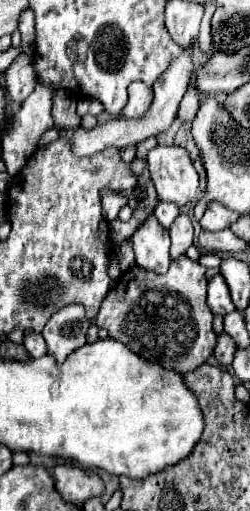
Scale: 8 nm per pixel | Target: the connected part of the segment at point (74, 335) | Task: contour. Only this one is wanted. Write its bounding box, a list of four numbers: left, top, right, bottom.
[41,304,89,362]

